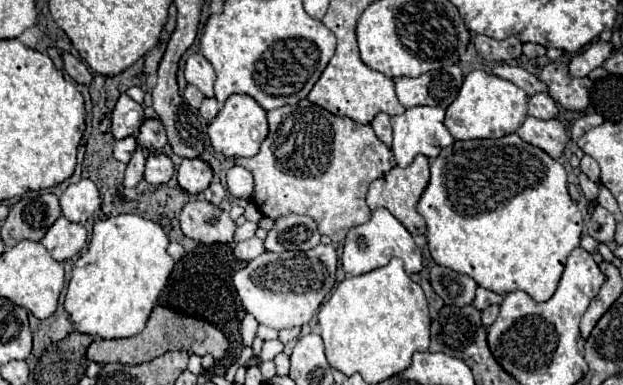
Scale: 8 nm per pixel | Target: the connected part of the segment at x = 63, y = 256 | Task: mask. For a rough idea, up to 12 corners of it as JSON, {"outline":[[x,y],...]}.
{"outline":[[59,217],[41,239],[59,263],[87,243],[87,229]]}

